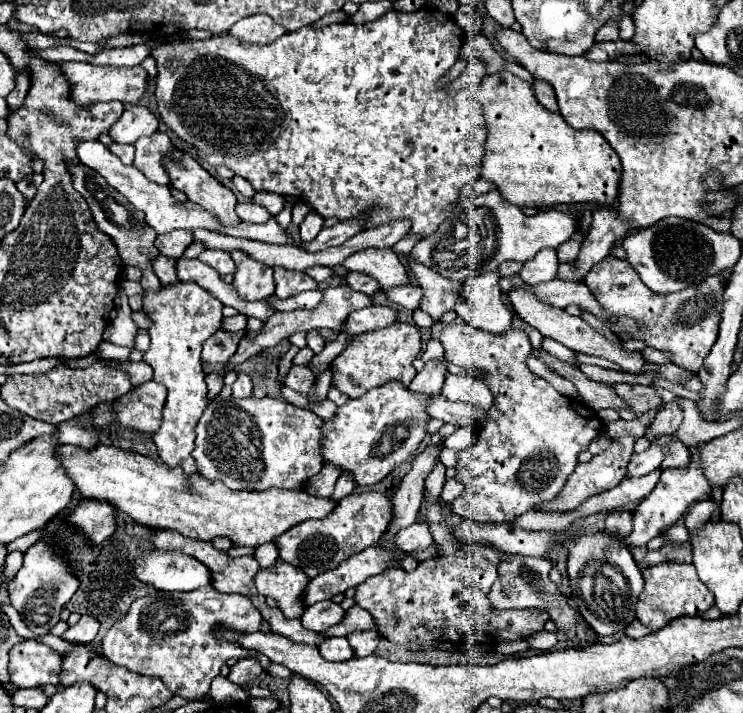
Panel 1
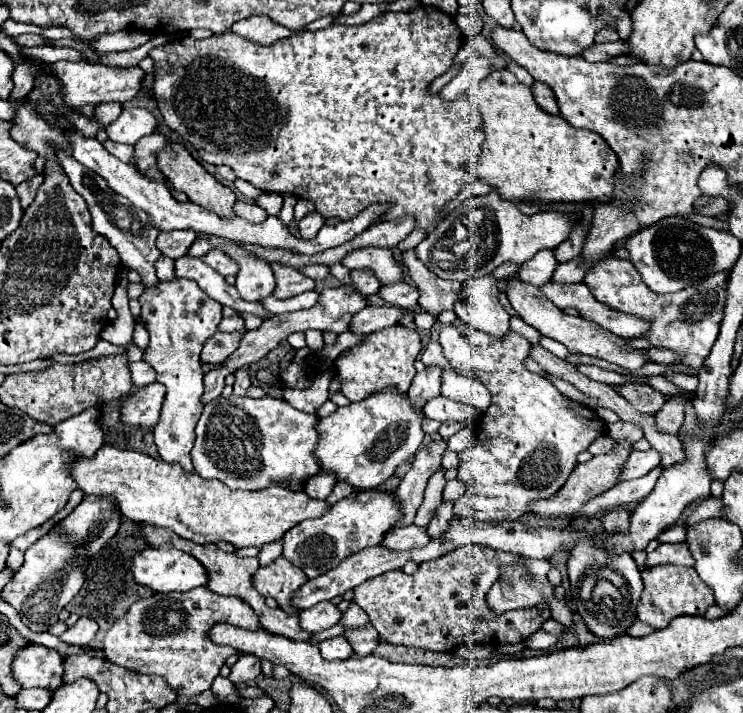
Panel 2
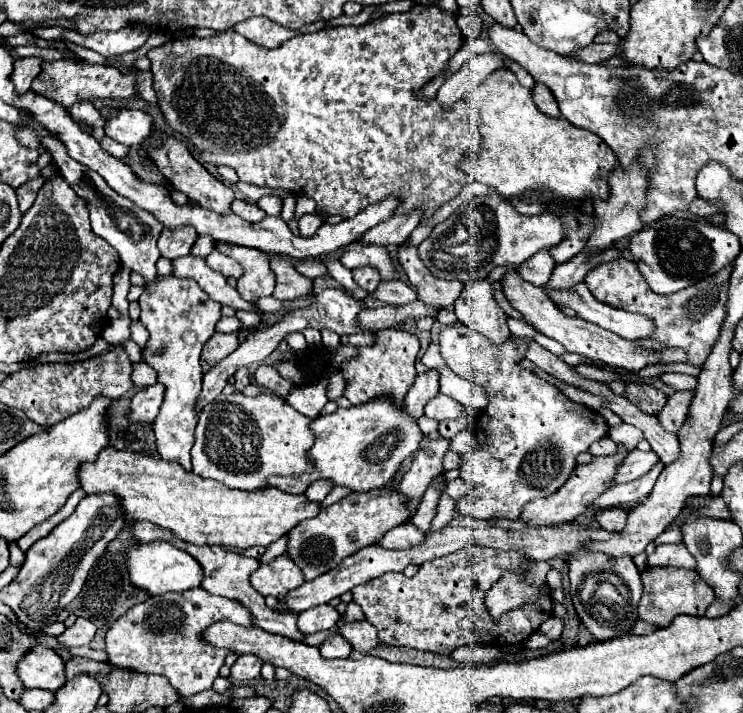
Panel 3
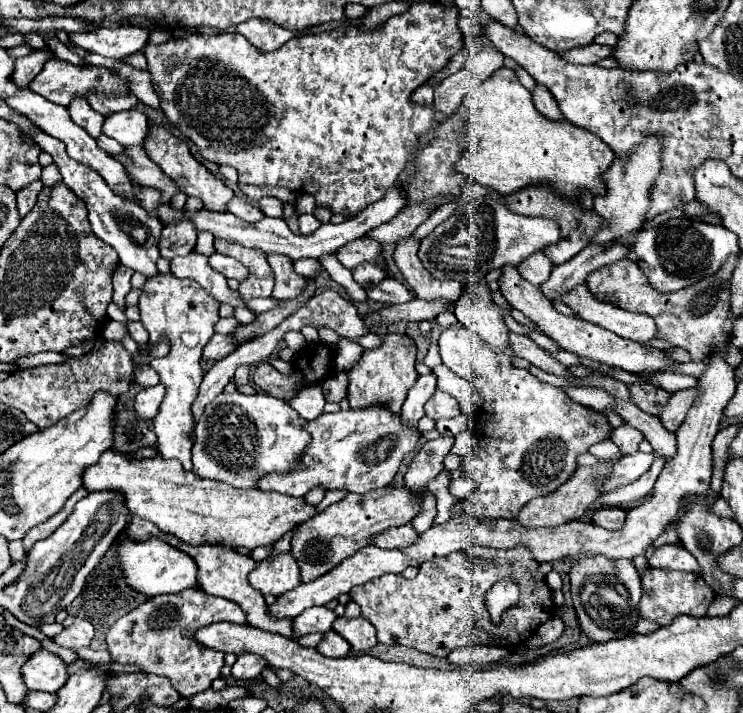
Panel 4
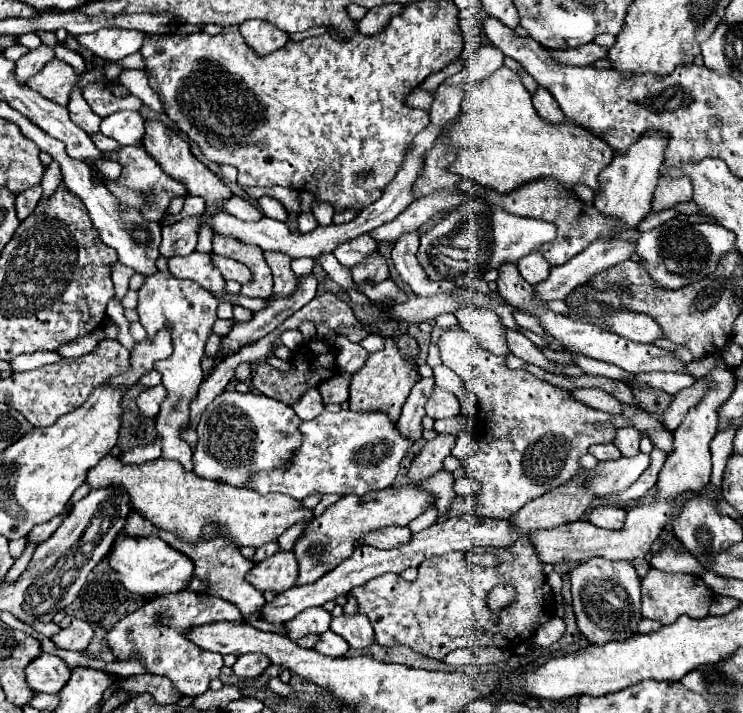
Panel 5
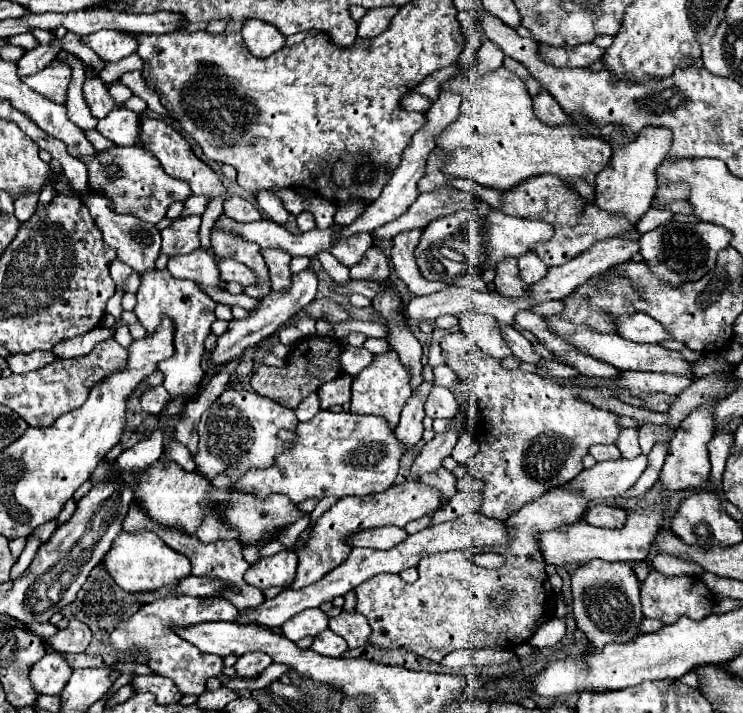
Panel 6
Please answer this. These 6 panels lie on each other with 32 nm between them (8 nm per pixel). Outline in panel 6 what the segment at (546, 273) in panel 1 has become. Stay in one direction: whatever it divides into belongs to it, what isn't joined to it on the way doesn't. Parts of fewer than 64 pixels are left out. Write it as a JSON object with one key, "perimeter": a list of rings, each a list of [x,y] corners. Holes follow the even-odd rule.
{"perimeter":[[[528,252],[526,256],[520,256],[518,258],[518,268],[520,268],[520,276],[526,284],[540,282],[548,272],[548,266],[544,264],[544,260],[540,260],[540,256],[536,256],[534,252]]]}

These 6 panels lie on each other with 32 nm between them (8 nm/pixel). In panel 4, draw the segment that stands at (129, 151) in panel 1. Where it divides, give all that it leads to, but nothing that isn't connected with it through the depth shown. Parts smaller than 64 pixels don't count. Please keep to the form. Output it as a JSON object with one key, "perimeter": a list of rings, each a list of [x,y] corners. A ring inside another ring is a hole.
{"perimeter":[[[104,134],[98,138],[98,142],[102,142],[102,144],[104,144],[104,150],[106,150],[108,154],[112,154],[112,156],[120,156],[120,154],[126,150],[122,144],[114,142],[112,138],[108,138],[108,136],[104,136]]]}

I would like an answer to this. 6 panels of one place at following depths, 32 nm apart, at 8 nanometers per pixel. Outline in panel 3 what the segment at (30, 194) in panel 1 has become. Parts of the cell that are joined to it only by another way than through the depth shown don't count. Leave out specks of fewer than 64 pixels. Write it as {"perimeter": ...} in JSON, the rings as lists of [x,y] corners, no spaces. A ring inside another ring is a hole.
{"perimeter":[[[38,176],[36,180],[28,180],[28,184],[22,184],[20,188],[16,188],[18,194],[18,204],[20,204],[20,212],[24,214],[36,200],[36,194],[40,190],[40,186],[44,184],[44,178]]]}

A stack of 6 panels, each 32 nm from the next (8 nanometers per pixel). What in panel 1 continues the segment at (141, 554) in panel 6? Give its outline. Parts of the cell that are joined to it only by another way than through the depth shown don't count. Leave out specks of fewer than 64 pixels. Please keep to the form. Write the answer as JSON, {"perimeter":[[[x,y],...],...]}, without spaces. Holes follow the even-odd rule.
{"perimeter":[[[148,552],[136,560],[136,576],[158,590],[190,592],[212,586],[212,574],[196,558],[180,552]]]}

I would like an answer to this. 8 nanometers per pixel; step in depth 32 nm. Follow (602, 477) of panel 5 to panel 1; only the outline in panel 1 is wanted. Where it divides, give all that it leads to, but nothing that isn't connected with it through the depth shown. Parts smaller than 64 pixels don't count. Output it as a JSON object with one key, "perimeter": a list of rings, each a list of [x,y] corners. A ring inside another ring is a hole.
{"perimeter":[[[652,442],[648,450],[632,456],[632,460],[628,464],[628,478],[644,476],[644,474],[650,474],[650,472],[658,470],[662,460],[664,460],[664,456],[666,456],[666,448],[656,444],[656,442]]]}

